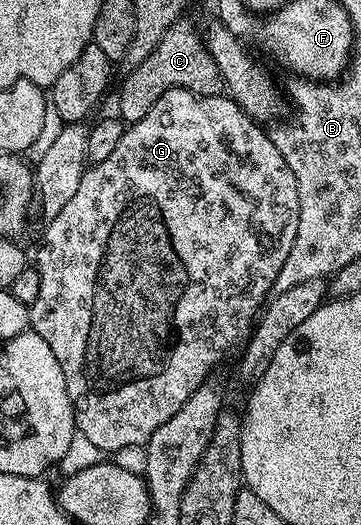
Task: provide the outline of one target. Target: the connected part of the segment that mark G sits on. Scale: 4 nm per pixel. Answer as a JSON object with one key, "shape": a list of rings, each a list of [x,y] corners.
{"shape":[[[171,87],[157,97],[141,121],[124,130],[110,157],[88,166],[81,177],[81,185],[77,185],[77,193],[73,193],[65,209],[46,224],[37,262],[37,301],[29,305],[29,327],[49,341],[49,349],[53,349],[53,357],[57,357],[61,365],[61,373],[65,373],[65,389],[75,410],[77,431],[105,453],[114,453],[123,446],[144,446],[151,435],[193,397],[195,390],[212,378],[211,370],[230,351],[238,352],[248,342],[272,294],[277,273],[281,273],[281,265],[285,265],[285,257],[289,257],[289,249],[293,249],[297,237],[299,190],[297,177],[293,177],[293,169],[289,169],[285,157],[281,157],[281,149],[277,149],[270,134],[259,127],[262,126],[250,119],[226,94],[198,95],[189,89]]]}

